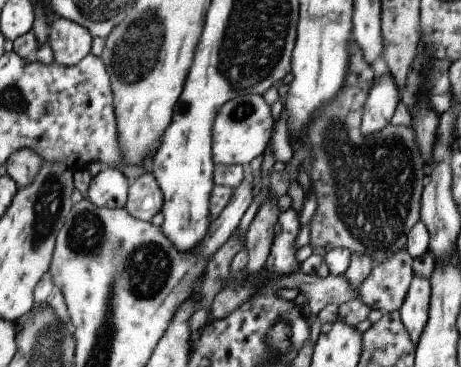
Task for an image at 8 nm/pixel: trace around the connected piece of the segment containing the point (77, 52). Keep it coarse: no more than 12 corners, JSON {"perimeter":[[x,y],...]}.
{"perimeter":[[54,17],[48,26],[52,61],[79,63],[90,53],[84,27]]}

